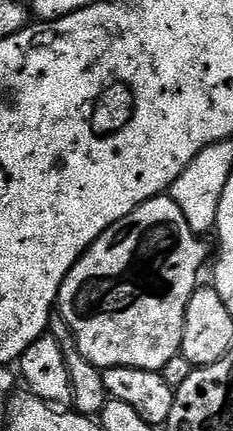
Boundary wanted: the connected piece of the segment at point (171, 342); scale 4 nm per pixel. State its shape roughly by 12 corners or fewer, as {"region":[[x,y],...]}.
{"region":[[168,195],[57,293],[104,371],[178,360],[205,245]]}

